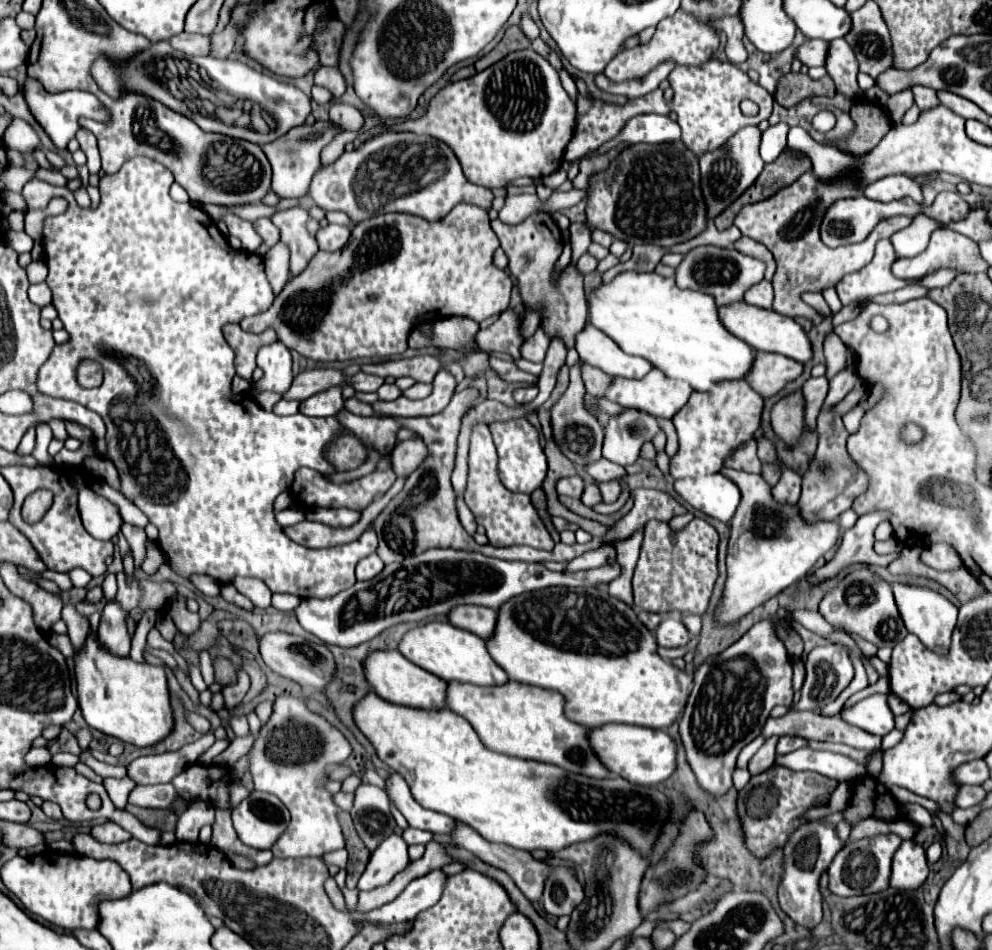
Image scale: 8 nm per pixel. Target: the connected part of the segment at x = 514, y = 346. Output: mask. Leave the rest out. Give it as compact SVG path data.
M504 310L492 326L486 330L478 330L474 336L474 344L480 352L506 352L512 358L520 358L520 324L512 310Z

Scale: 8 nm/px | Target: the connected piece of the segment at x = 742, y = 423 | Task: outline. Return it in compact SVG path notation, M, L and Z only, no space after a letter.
M720 380L708 392L694 392L684 408L672 418L680 450L670 460L672 478L698 478L720 472L726 456L750 440L760 426L762 396L758 396L744 380Z

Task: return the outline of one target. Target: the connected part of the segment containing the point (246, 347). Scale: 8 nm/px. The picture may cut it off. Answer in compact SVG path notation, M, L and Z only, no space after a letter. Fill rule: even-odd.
M226 324L222 332L224 332L226 342L236 354L236 360L234 360L236 374L252 382L252 372L256 368L256 352L260 346L277 340L276 332L268 328L262 334L248 334L238 324Z

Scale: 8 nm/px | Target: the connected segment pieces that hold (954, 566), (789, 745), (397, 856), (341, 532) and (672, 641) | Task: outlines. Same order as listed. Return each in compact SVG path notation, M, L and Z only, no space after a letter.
M932 544L930 548L924 548L920 554L920 562L934 570L958 570L962 568L960 556L950 548L948 544Z
M784 736L778 740L778 746L776 746L776 754L788 754L788 752L794 752L798 748L806 746L806 740L804 738L794 738L794 736Z
M394 834L384 840L370 856L370 862L358 882L358 890L374 890L394 878L398 870L408 866L408 844L402 834Z
M397 478L392 487L386 492L382 498L374 500L374 504L370 504L364 512L358 524L350 526L350 528L332 528L320 522L298 522L290 528L284 528L286 536L304 546L304 548L330 548L330 546L338 546L338 544L348 544L360 538L360 534L370 526L370 522L378 516L378 512L382 512L382 508L386 508L390 500L402 490L406 478Z
M676 616L664 618L660 622L660 626L656 628L656 642L658 642L658 646L666 646L666 648L686 646L688 640L690 640L690 634L688 634L684 624Z

